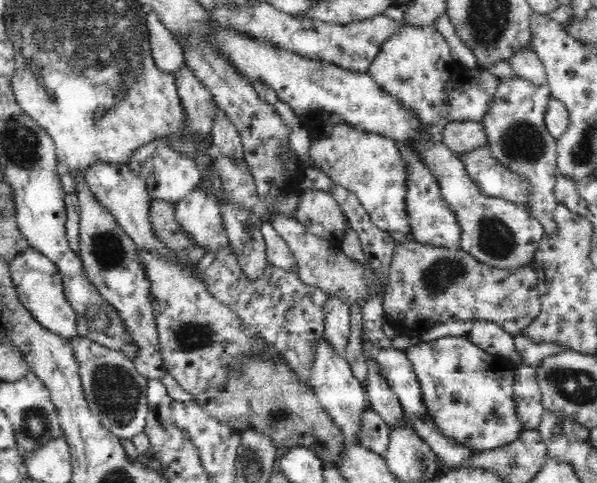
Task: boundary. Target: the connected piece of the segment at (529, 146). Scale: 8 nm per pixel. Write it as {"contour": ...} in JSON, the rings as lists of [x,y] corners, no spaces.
{"contour":[[[513,76],[509,81],[501,81],[497,93],[493,96],[491,108],[489,108],[481,120],[488,138],[488,147],[491,154],[511,171],[515,171],[521,177],[527,177],[531,181],[531,202],[530,209],[532,216],[541,222],[544,227],[544,234],[555,236],[556,223],[554,220],[555,208],[558,205],[554,195],[556,174],[559,173],[557,166],[556,139],[551,136],[544,124],[544,114],[547,110],[548,100],[552,97],[549,85],[533,85],[527,80]]]}

